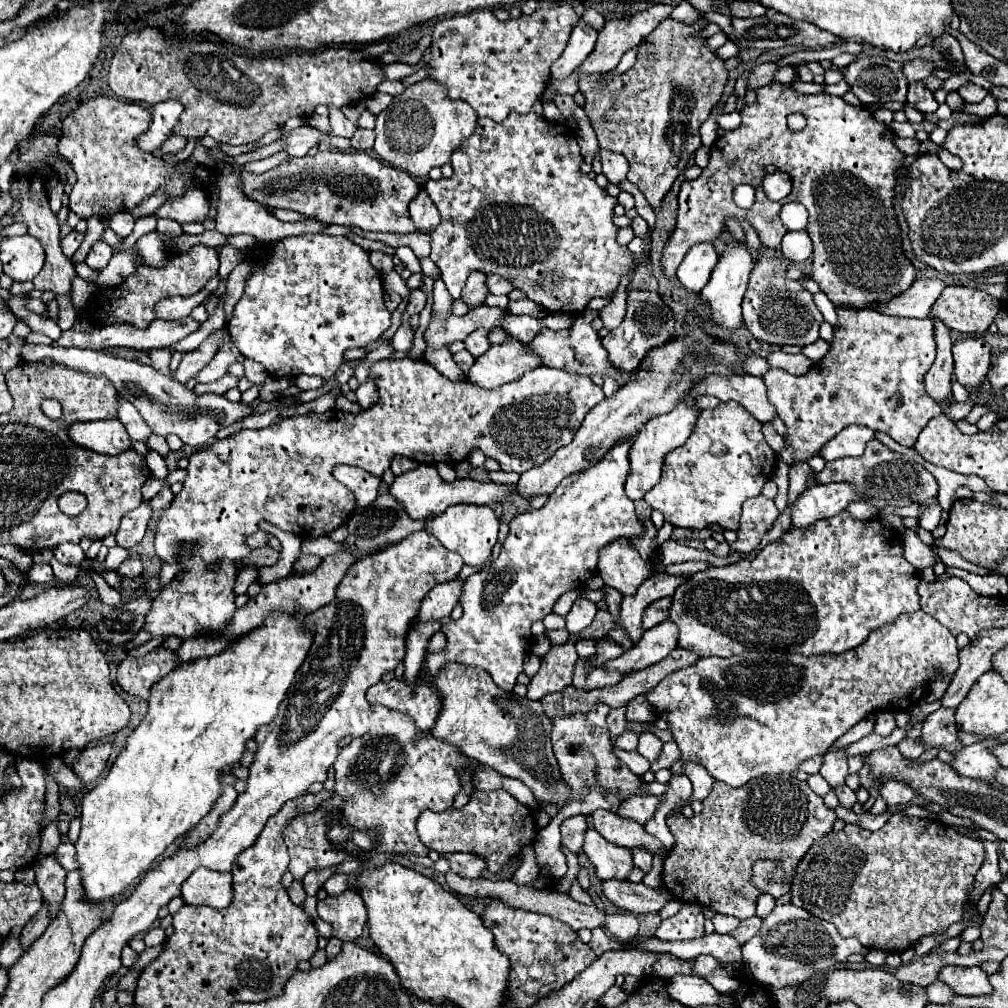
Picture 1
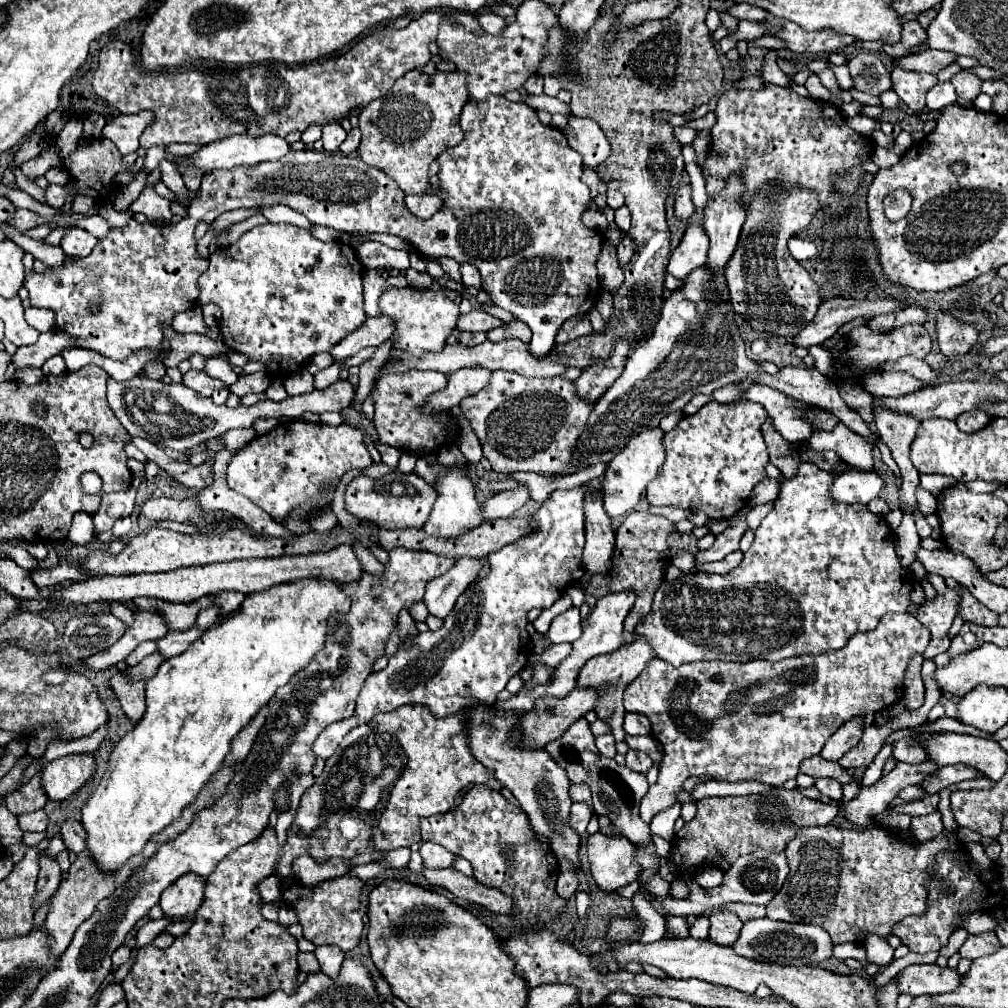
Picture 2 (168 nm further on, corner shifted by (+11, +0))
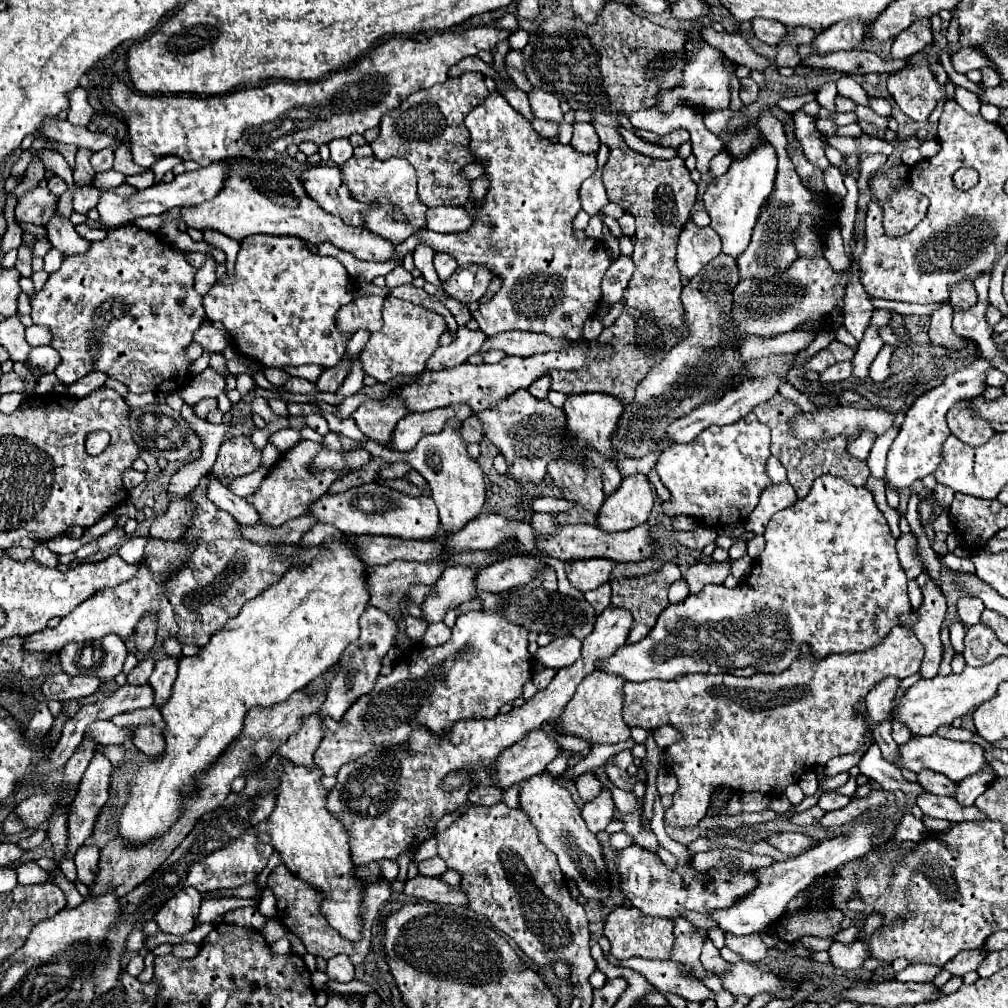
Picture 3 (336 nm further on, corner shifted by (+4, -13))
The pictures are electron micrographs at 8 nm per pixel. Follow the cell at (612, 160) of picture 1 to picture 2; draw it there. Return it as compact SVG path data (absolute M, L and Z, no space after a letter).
M569 118L565 136L573 150L577 150L583 156L585 166L597 168L611 154L611 146L603 130L589 118Z

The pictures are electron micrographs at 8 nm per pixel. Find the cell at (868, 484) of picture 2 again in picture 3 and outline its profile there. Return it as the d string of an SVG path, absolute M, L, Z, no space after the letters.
M976 357L972 361L972 365L962 367L954 375L946 377L946 381L940 387L936 387L916 399L916 403L908 409L902 429L888 451L884 478L888 479L888 483L892 487L896 487L896 489L910 487L914 481L924 479L926 475L930 475L938 469L938 465L942 463L942 445L944 445L946 437L950 435L950 429L946 425L946 413L956 401L974 399L976 395L980 395L984 391L988 369L992 369L992 365L984 357Z

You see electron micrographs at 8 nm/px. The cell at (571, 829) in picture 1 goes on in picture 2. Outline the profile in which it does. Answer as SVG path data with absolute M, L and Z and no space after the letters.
M573 804L571 806L571 816L569 816L569 826L577 834L585 834L585 828L591 820L591 810L585 804Z

